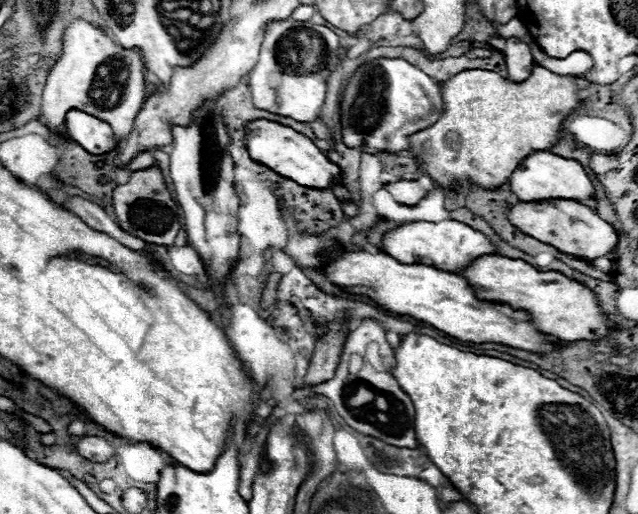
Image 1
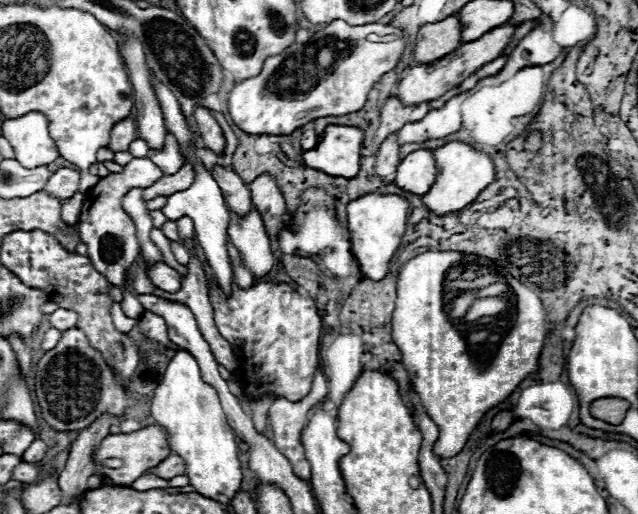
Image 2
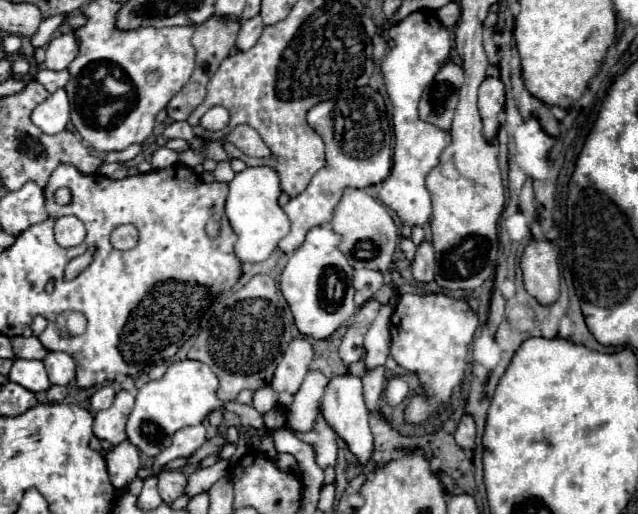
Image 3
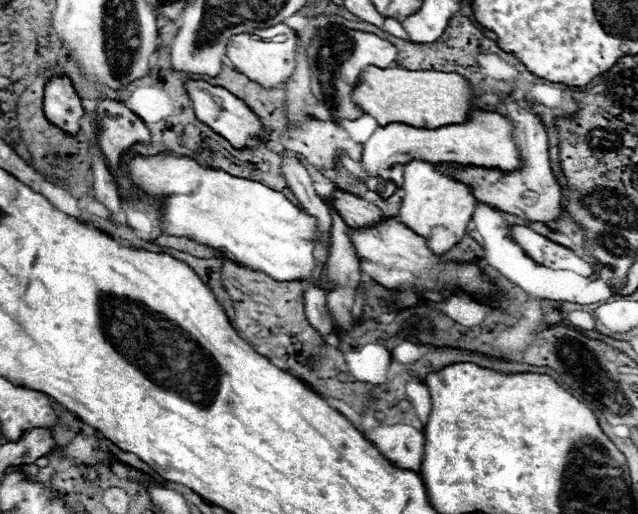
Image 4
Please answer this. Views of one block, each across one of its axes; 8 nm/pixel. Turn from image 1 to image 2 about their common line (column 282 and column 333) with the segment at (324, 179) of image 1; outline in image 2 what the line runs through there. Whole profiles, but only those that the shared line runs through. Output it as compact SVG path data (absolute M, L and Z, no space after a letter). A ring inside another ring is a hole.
M326 126L316 148L302 154L308 168L328 176L354 178L360 168L364 132L354 126Z

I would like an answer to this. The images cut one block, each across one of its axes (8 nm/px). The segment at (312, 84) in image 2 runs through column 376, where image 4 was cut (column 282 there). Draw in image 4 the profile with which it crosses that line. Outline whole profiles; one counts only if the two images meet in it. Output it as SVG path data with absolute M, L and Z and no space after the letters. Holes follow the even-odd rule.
M282 22L278 26L268 28L268 30L270 30L268 34L274 34L274 36L280 34L286 40L284 42L262 42L262 40L252 40L248 32L246 34L234 34L226 44L226 56L238 72L246 74L250 80L254 80L254 82L258 82L266 88L274 88L274 86L286 82L292 76L294 68L296 68L294 56L296 56L298 38L296 38L296 32L292 28L288 28L286 24L282 24Z

